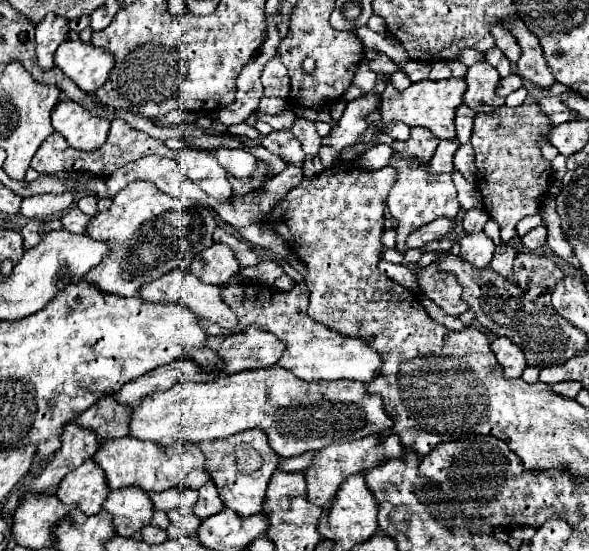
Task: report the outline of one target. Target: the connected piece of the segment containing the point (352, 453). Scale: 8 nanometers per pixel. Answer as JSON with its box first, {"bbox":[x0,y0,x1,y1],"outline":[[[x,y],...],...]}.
{"bbox":[306,433,404,507],"outline":[[[396,433],[388,435],[386,439],[380,439],[378,435],[368,435],[358,441],[348,441],[348,443],[334,443],[328,445],[320,451],[314,451],[314,467],[306,469],[306,483],[308,483],[308,499],[314,505],[324,507],[328,501],[334,499],[338,487],[354,473],[368,471],[378,467],[378,463],[384,463],[386,459],[400,459],[404,455],[404,447],[400,443],[400,437]]]}

